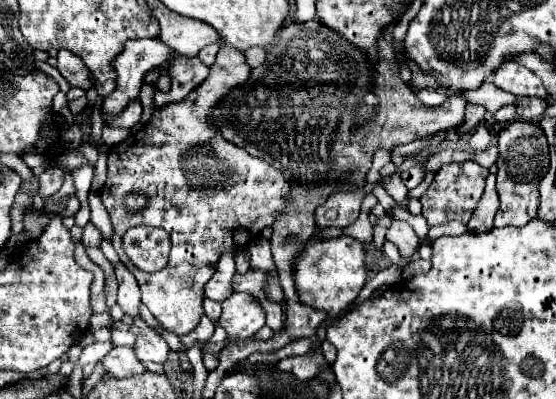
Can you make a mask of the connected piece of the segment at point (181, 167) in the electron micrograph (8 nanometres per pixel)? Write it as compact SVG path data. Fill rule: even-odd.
M221 47L217 53L215 63L211 65L209 77L197 85L183 101L171 103L165 109L155 109L147 127L143 131L129 135L125 141L117 145L117 159L115 161L115 145L109 149L109 161L107 161L107 181L101 187L99 195L109 211L111 223L115 227L115 239L113 247L119 253L119 259L129 265L129 259L123 251L123 235L127 229L137 225L151 225L161 227L169 231L173 247L169 263L159 273L141 273L131 271L141 287L143 303L149 307L149 311L157 317L157 321L175 335L185 335L199 325L203 317L203 287L209 281L209 277L215 273L219 257L223 253L235 255L237 249L245 245L245 239L235 239L237 235L261 235L263 229L271 229L277 215L285 211L285 201L291 191L291 185L287 179L283 179L283 173L275 169L273 165L265 163L263 159L253 159L245 149L237 147L235 143L229 143L223 139L221 133L215 131L213 123L213 109L229 95L231 89L243 85L251 75L251 67L245 61L245 55L235 51L233 47ZM131 191L141 191L149 197L147 209L141 213L127 213L121 205L123 197Z

